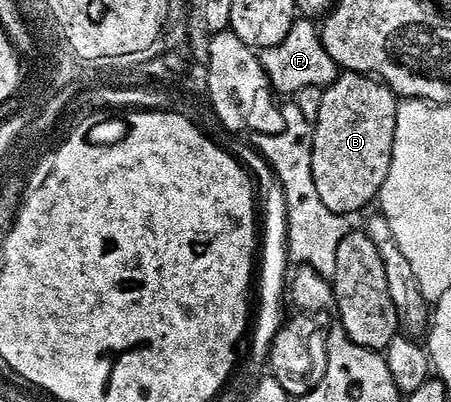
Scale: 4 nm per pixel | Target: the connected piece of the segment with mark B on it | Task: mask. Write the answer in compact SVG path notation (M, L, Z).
M341 72L331 85L322 92L322 103L318 107L318 115L314 118L312 126L313 154L311 156L312 175L314 184L318 189L318 196L332 212L343 215L356 213L359 209L364 209L368 204L375 202L380 196L380 188L386 179L386 171L390 171L390 159L392 158L392 148L394 147L394 127L396 126L396 106L398 98L383 81L366 73Z

